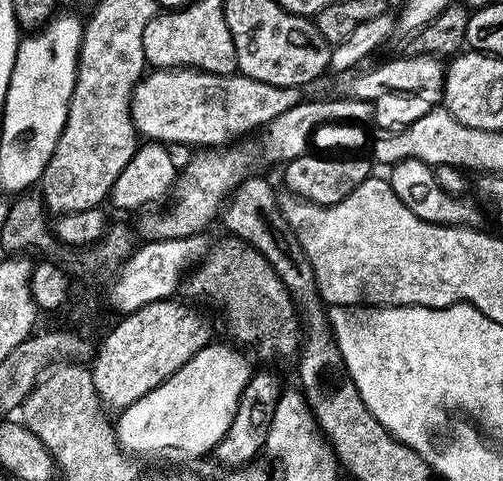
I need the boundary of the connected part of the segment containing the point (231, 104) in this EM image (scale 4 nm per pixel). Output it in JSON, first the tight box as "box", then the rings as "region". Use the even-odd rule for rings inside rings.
{"box":[131,69,304,149],"region":[[[154,69],[146,73],[135,85],[134,92],[131,97],[131,119],[134,122],[135,129],[143,140],[163,143],[165,145],[173,145],[179,143],[182,147],[192,147],[191,149],[218,149],[221,143],[230,143],[233,139],[238,139],[241,135],[246,135],[249,131],[262,129],[266,127],[274,118],[285,113],[288,109],[301,103],[304,99],[304,91],[301,87],[277,87],[276,85],[264,85],[262,81],[256,81],[252,77],[241,73],[231,73],[228,75],[213,75],[207,71],[197,69]]]}

